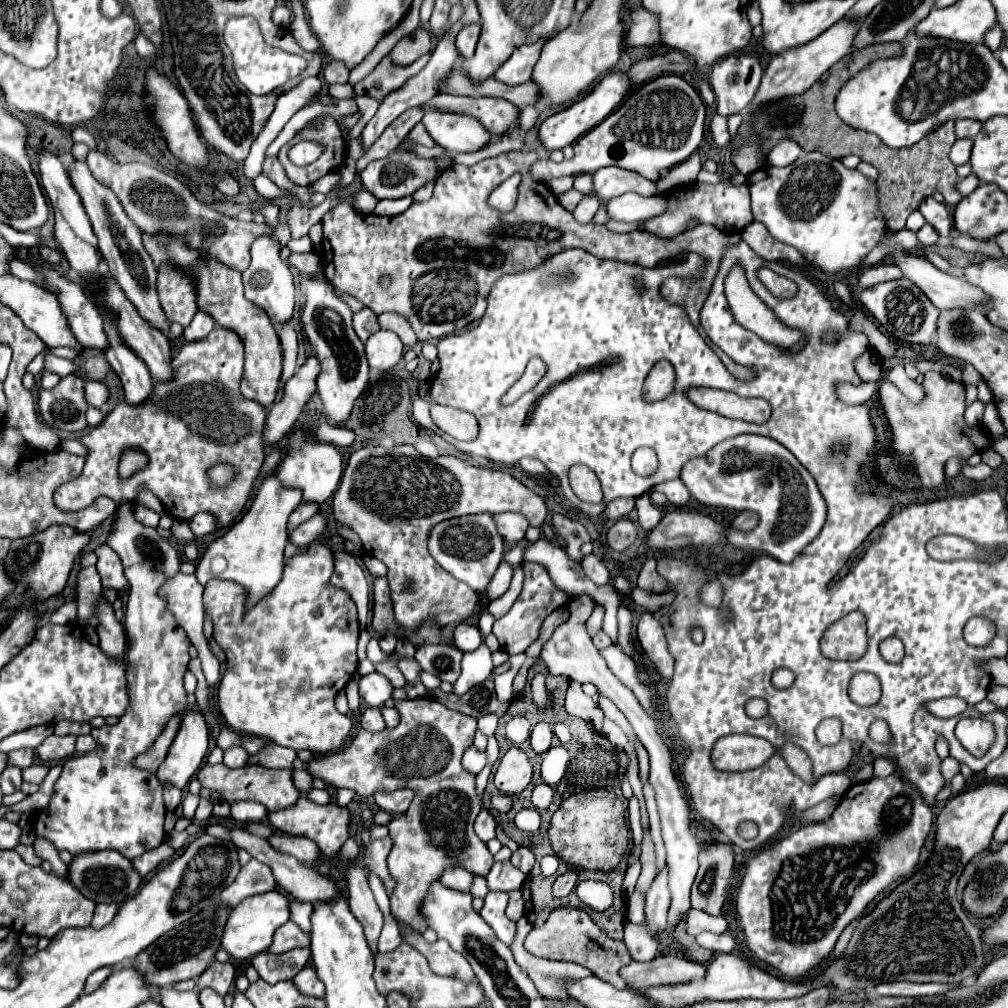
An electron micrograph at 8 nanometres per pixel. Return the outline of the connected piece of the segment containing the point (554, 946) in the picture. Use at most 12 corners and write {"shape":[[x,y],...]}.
{"shape":[[579,908],[553,910],[524,948],[624,988],[624,942]]}

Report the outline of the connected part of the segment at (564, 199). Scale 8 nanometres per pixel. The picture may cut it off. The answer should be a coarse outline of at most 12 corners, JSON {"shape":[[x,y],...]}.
{"shape":[[568,190],[558,196],[566,210],[572,212],[584,194]]}

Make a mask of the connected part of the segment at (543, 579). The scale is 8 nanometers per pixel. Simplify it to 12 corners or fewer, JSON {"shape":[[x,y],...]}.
{"shape":[[524,562],[524,588],[494,622],[504,652],[538,640],[548,614],[572,600],[548,570]]}

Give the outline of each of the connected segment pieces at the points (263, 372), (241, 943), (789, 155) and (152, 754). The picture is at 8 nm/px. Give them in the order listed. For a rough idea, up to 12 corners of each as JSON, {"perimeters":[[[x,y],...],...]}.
{"perimeters":[[[144,234],[156,266],[190,270],[198,308],[244,342],[242,396],[270,408],[280,340],[246,302],[241,272],[202,260],[178,238]],[[288,896],[244,898],[230,912],[220,946],[250,960],[290,918]],[[780,140],[766,156],[768,166],[788,166],[802,148]],[[174,714],[152,750],[138,756],[136,764],[158,770],[180,728],[182,714]]]}

